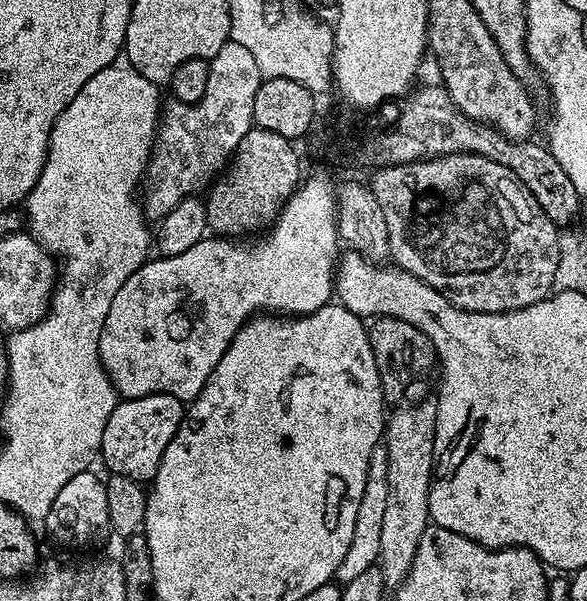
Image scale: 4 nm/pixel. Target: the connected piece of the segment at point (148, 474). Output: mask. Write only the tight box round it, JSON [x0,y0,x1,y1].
[100,394,183,483]

